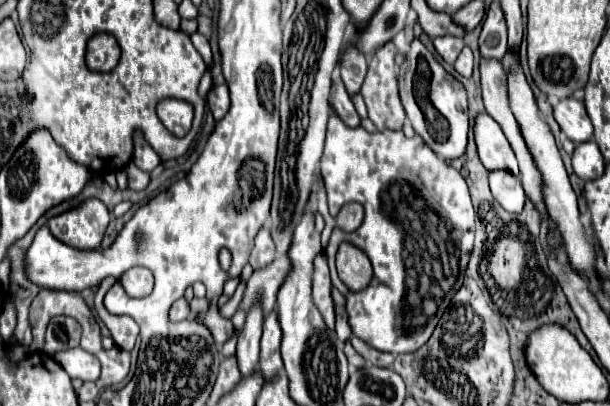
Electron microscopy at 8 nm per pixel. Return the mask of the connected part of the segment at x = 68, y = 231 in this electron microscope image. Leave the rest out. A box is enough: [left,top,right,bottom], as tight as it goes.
[48,198,110,248]

